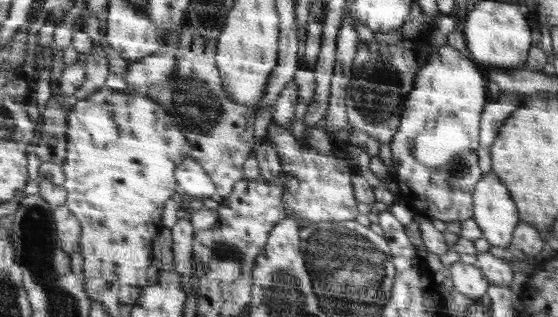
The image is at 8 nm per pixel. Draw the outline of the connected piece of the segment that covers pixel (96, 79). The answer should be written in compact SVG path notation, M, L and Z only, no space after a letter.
M97 44L95 50L89 54L88 63L86 64L88 78L85 85L77 92L79 101L86 100L102 90L107 84L107 78L111 76L109 71L109 58L107 52Z

